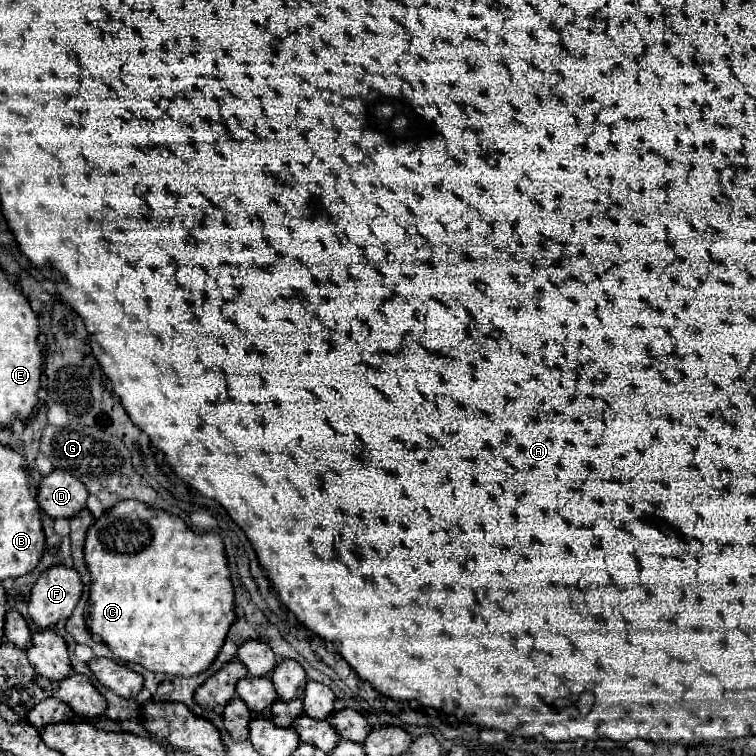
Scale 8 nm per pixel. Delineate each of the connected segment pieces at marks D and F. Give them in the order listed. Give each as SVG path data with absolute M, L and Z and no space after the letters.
M53 470L41 480L37 500L51 518L73 518L85 508L87 496L89 492L85 484L81 484L75 476Z
M53 566L45 570L33 586L29 600L29 616L41 626L49 628L65 622L83 594L83 582L75 568Z

